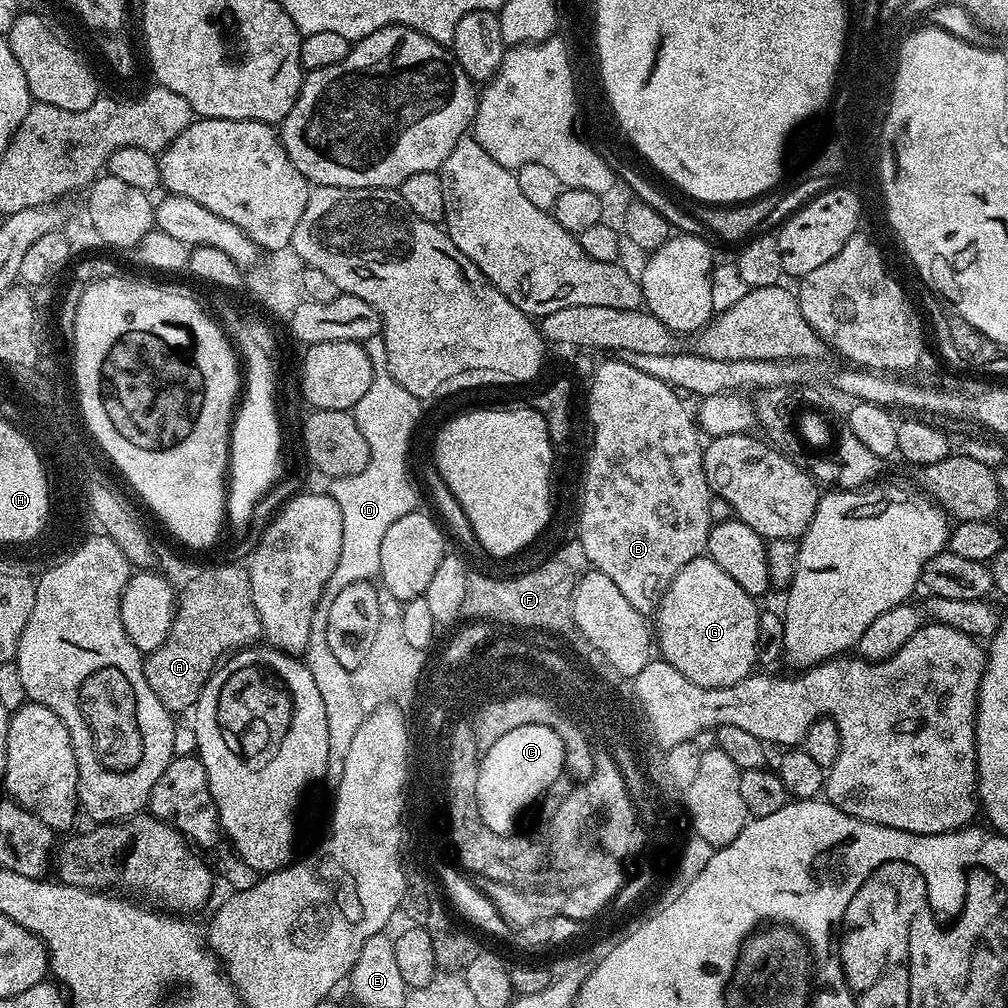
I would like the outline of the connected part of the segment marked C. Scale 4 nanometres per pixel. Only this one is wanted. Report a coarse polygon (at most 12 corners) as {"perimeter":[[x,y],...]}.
{"perimeter":[[520,725],[482,756],[480,823],[507,837],[565,771],[562,738]]}

